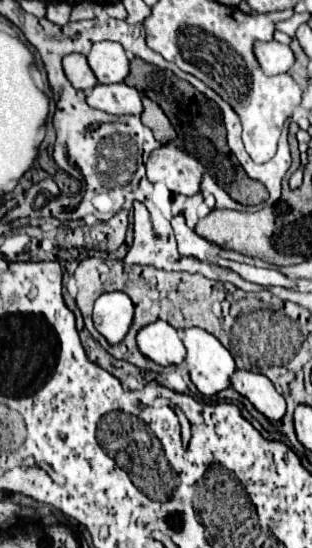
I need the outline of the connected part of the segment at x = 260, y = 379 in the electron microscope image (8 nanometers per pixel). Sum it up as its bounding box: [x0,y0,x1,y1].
[231,370,285,422]

